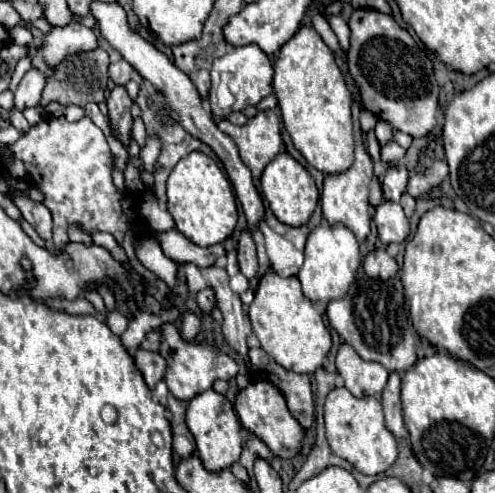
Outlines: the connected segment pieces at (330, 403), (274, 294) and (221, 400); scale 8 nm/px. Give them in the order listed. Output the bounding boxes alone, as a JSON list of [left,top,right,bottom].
[[325,387,397,475],[249,271,331,373],[187,389,243,471]]

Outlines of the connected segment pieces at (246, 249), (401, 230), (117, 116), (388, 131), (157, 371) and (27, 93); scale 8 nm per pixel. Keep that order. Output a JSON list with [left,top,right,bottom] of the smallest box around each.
[[237,231,257,281],[373,201,409,245],[107,85,133,145],[375,119,393,145],[135,349,167,389],[15,67,47,111]]

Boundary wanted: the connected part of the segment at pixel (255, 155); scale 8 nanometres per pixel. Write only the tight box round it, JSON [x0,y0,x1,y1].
[221,109,283,189]

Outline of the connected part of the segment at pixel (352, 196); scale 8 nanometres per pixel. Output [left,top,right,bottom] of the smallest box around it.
[321,97,373,241]

